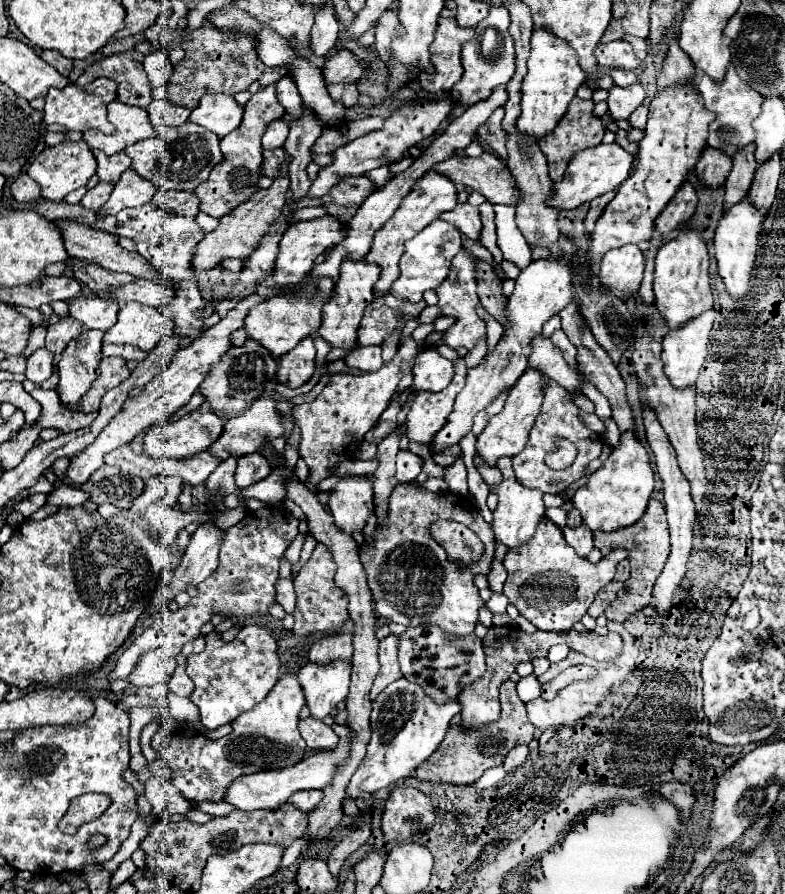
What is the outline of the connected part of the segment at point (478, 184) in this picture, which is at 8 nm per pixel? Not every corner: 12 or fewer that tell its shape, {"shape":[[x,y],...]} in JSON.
{"shape":[[460,152],[434,166],[492,204],[516,206],[520,192],[506,164]]}

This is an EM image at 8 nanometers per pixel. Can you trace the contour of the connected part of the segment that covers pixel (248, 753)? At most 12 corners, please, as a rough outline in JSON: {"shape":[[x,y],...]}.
{"shape":[[296,672],[222,740],[182,736],[160,758],[186,800],[220,802],[236,776],[296,764]]}

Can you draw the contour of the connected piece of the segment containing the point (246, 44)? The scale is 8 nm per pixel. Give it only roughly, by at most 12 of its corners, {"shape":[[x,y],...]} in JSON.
{"shape":[[206,18],[180,48],[166,102],[238,94],[288,74],[258,58],[254,34]]}

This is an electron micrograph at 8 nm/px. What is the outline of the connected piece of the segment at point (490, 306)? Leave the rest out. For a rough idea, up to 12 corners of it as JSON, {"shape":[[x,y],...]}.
{"shape":[[476,262],[480,304],[504,324],[506,298],[492,266]]}

